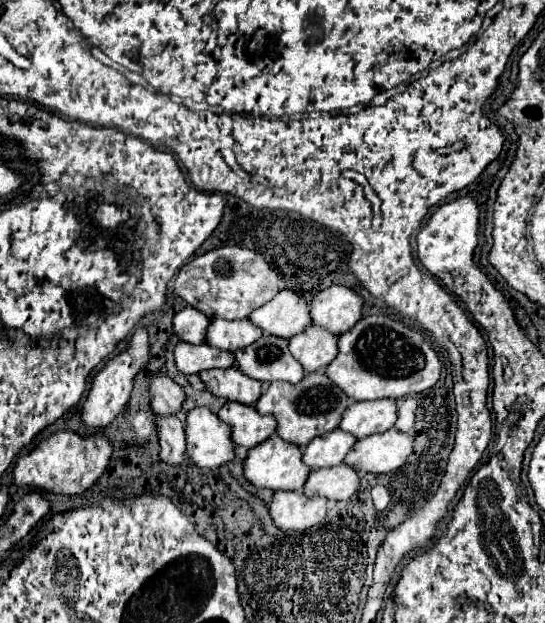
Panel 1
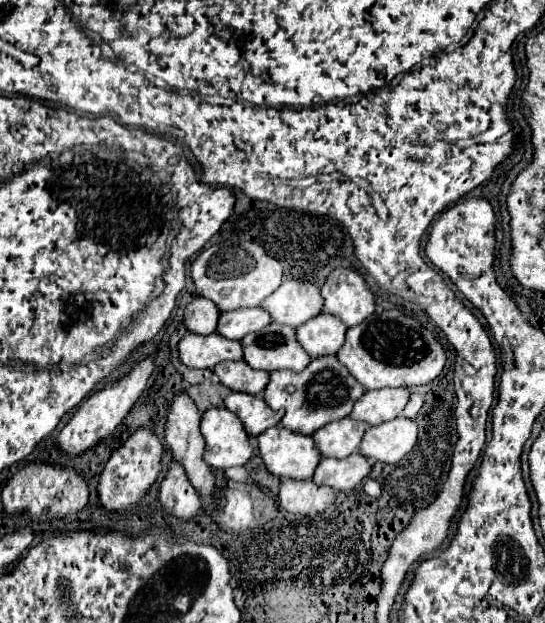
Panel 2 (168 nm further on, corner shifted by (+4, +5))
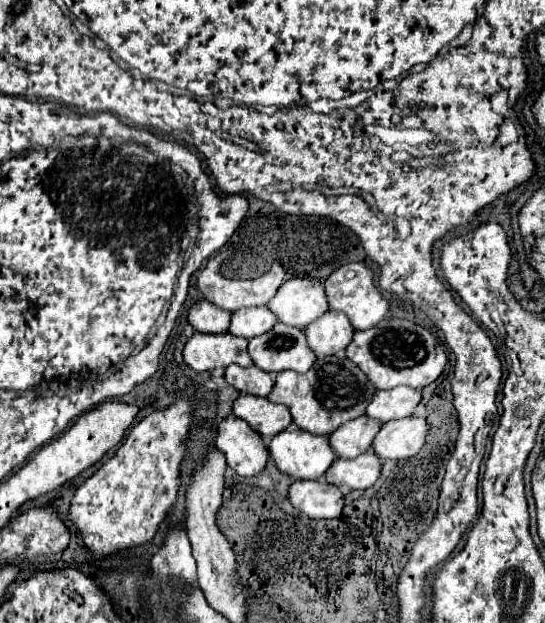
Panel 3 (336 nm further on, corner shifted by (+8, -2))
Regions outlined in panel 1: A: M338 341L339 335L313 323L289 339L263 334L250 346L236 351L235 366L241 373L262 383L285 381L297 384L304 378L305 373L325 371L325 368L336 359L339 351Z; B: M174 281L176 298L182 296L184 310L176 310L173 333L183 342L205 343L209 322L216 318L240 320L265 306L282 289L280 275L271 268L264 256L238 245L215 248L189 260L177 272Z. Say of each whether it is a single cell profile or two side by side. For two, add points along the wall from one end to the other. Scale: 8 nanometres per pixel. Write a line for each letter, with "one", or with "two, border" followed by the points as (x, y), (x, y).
A: two, border (289, 339), (289, 351), (305, 372)
B: two, border (185, 305), (195, 307), (210, 320)

